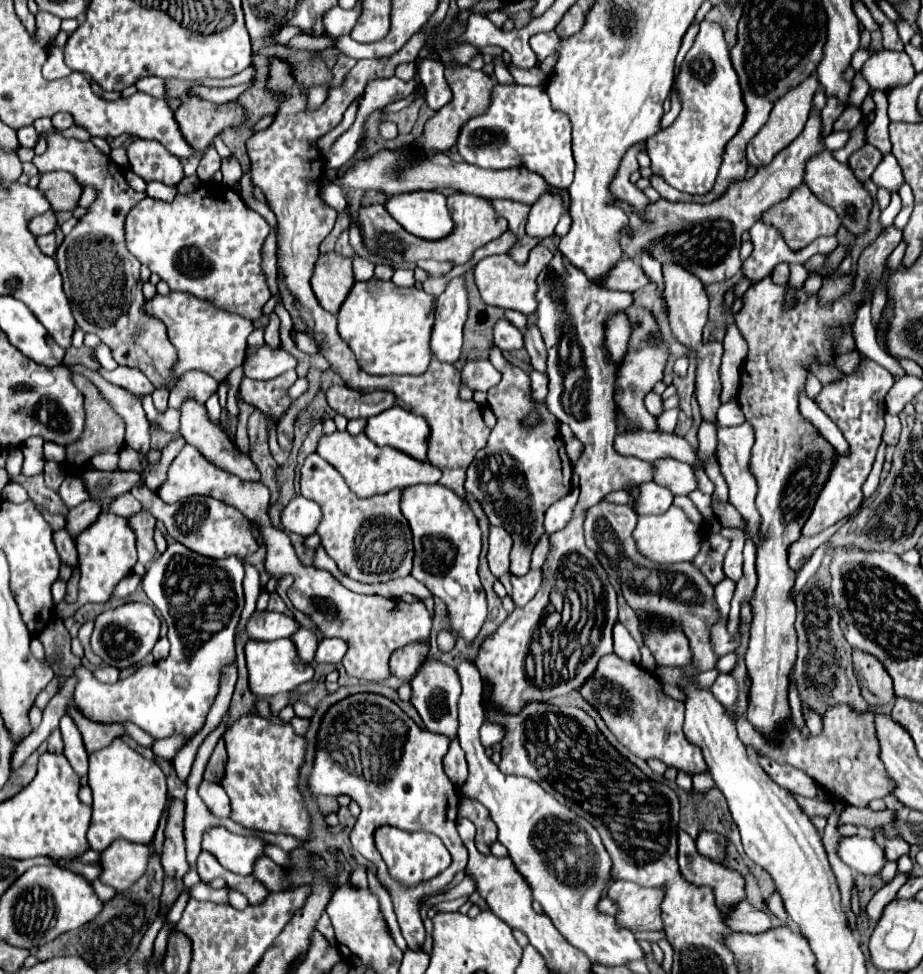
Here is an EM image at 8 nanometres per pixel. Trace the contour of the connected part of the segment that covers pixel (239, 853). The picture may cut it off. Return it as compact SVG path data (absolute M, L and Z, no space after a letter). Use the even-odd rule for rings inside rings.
M210 828L204 834L202 848L212 852L216 860L232 874L250 876L254 872L254 862L264 856L266 840L256 836L238 836L226 828Z

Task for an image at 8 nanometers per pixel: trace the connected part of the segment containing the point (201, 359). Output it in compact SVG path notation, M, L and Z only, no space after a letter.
M168 292L166 296L156 294L154 298L144 302L144 312L164 322L168 338L178 352L178 360L172 366L172 372L176 372L178 378L188 370L200 370L214 380L224 380L232 368L244 362L246 338L254 330L250 320L228 310L216 308L214 302L196 298L188 292Z

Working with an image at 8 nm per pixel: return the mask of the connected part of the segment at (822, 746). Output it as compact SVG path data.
M836 704L826 710L822 716L822 734L804 738L800 730L796 728L794 720L790 718L788 724L782 726L782 736L778 736L776 744L768 742L746 718L738 720L738 734L740 740L754 750L760 756L772 756L780 762L788 762L800 770L804 770L810 778L814 778L822 790L844 804L850 806L868 806L874 798L890 796L896 788L896 784L890 780L888 772L884 770L884 764L880 760L880 744L876 738L876 712L864 710L856 712L854 708L846 704Z

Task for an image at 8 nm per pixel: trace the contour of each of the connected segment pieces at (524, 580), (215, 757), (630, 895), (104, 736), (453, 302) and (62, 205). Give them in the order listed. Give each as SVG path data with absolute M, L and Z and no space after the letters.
M532 570L528 572L528 576L512 576L512 600L516 606L524 606L528 604L534 594L538 592L542 582L542 570Z
M220 740L210 756L210 762L208 762L206 772L204 772L204 780L218 784L220 776L224 776L224 764L226 764L226 748L224 748L224 742Z
M612 882L608 896L620 904L616 916L618 924L630 932L640 930L664 930L660 904L664 898L664 888L642 888L634 882Z
M74 706L68 708L68 714L76 720L76 726L82 732L82 738L84 738L84 744L86 744L88 754L110 746L116 738L120 738L120 736L126 734L124 726L120 726L120 724L114 724L114 726L112 724L96 724L96 722L84 718L78 712L78 708L74 708Z
M464 276L452 278L436 300L436 324L432 332L434 358L454 364L462 354L462 328L468 316L468 290Z
M46 172L40 180L40 190L48 196L52 210L72 212L82 196L82 186L68 172Z

